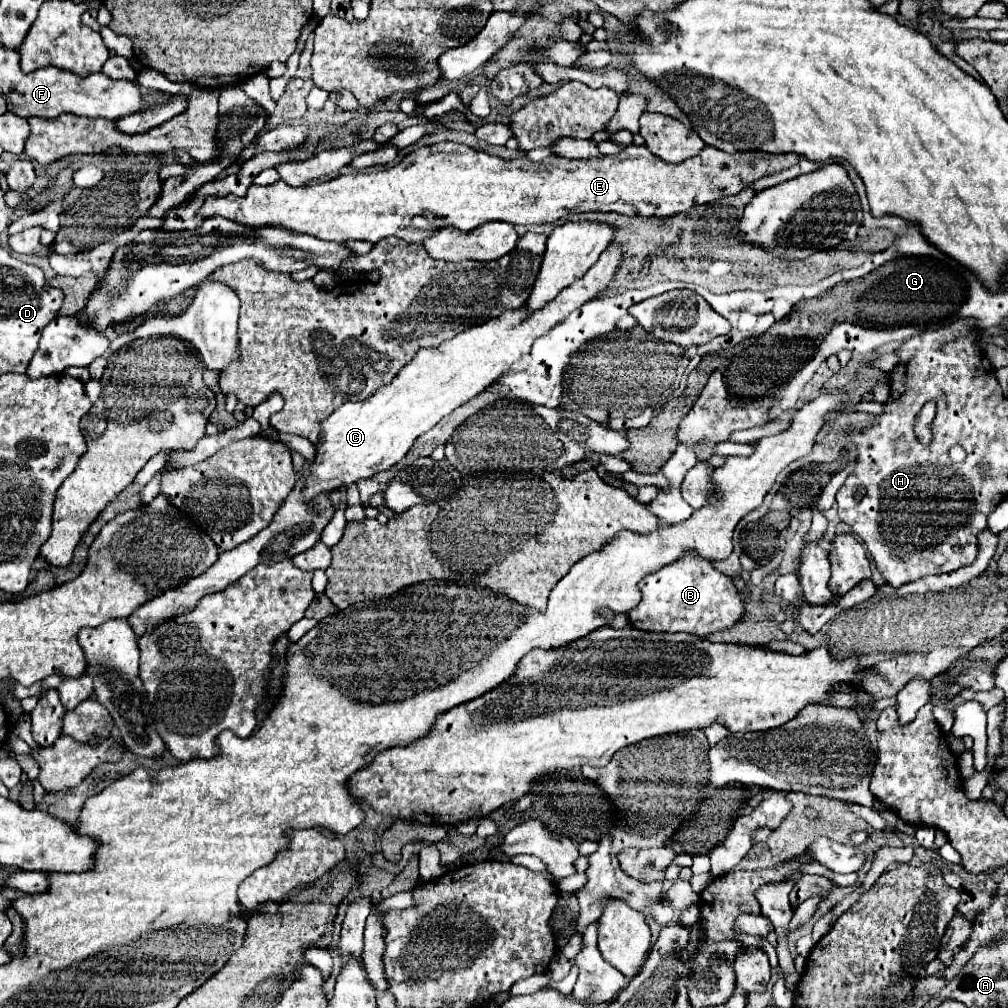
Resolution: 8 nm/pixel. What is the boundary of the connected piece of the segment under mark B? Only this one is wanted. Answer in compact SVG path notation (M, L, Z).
M686 553L682 559L658 569L656 573L640 581L642 601L628 615L630 625L640 631L678 633L686 631L698 637L724 631L744 619L744 601L738 597L738 589L732 579L714 569L706 559Z

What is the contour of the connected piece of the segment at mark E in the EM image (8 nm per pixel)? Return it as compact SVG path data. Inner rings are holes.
M436 143L434 147L420 147L400 163L374 171L374 173L356 173L356 175L338 175L324 183L308 183L300 187L286 185L284 181L278 181L268 187L252 185L244 197L222 197L222 199L206 199L204 207L204 219L208 217L226 217L230 221L236 221L250 229L260 227L282 227L294 233L312 235L316 239L324 241L380 241L384 237L400 237L408 243L424 241L432 231L438 231L440 227L454 227L458 231L472 231L482 223L488 221L508 221L512 225L540 225L540 223L554 223L556 219L562 219L562 215L568 213L588 213L588 211L614 211L622 215L642 215L642 217L672 217L676 213L688 211L696 205L712 203L712 197L728 197L736 195L742 189L750 187L756 179L780 173L788 167L798 163L798 157L794 153L786 155L770 155L770 153L722 153L716 147L704 147L702 153L698 153L692 159L686 159L678 165L664 163L656 155L652 155L644 145L628 145L618 155L606 155L602 159L546 159L546 161L530 161L526 157L520 159L502 159L492 157L488 153L480 153L470 149L468 145L458 143ZM416 215L424 215L428 219L428 229L416 231L412 227L412 219Z

